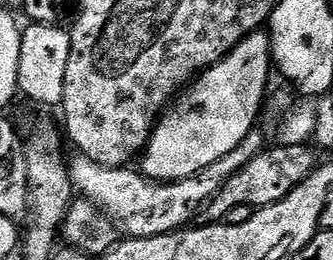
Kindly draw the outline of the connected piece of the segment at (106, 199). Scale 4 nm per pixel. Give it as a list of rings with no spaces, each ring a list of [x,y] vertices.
[[[260,133],[248,134],[236,148],[224,155],[224,159],[216,159],[216,163],[204,167],[204,171],[196,171],[196,175],[188,175],[188,179],[151,181],[149,177],[143,177],[137,168],[109,169],[78,155],[75,161],[69,162],[70,180],[85,200],[91,201],[101,213],[105,213],[121,232],[122,229],[126,232],[123,234],[127,238],[168,235],[187,228],[201,213],[203,205],[214,198],[216,191],[220,191],[220,187],[224,187],[224,183],[228,183],[240,167],[262,152],[264,142]]]

